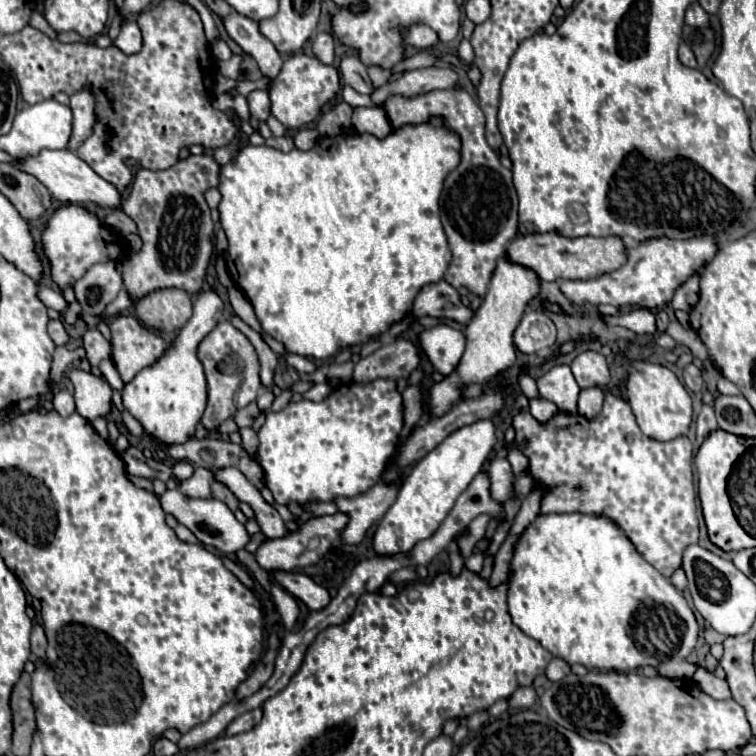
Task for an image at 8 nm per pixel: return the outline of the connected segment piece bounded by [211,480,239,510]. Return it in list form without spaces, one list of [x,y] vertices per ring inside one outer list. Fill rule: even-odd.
[[[213,480],[213,482],[211,482],[211,492],[213,492],[213,498],[217,498],[217,500],[225,502],[231,510],[237,510],[239,500],[233,496],[233,492],[229,492],[229,488],[225,488],[225,484],[221,484],[221,482]]]

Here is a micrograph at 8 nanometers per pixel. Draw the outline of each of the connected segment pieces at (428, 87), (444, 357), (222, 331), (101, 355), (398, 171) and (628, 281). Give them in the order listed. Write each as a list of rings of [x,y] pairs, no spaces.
[[[421,68],[421,70],[407,70],[397,80],[391,80],[377,88],[371,96],[375,104],[383,104],[389,96],[421,96],[433,90],[447,90],[457,84],[457,74],[449,68]]]
[[[439,324],[431,330],[425,330],[421,336],[421,348],[427,354],[427,358],[431,360],[431,364],[435,366],[435,370],[439,370],[443,376],[449,376],[451,372],[455,372],[463,352],[465,352],[465,334]]]
[[[229,320],[217,324],[217,328],[201,340],[197,348],[197,356],[205,368],[207,392],[209,392],[201,426],[205,426],[207,430],[217,430],[219,422],[231,418],[239,408],[251,404],[263,390],[259,380],[259,360],[247,336],[241,334]]]
[[[85,315],[82,318],[89,322],[89,330],[83,336],[83,346],[85,346],[85,352],[87,352],[87,360],[91,362],[91,366],[99,366],[101,360],[111,356],[111,346],[103,338],[103,334],[97,330],[97,318]]]
[[[431,120],[429,124],[419,126],[403,126],[391,132],[387,138],[379,140],[371,134],[349,134],[349,136],[335,136],[335,138],[321,138],[319,144],[307,152],[293,148],[291,152],[279,152],[269,146],[243,146],[237,156],[221,166],[219,170],[219,214],[221,226],[229,240],[227,250],[227,268],[239,288],[245,290],[247,298],[253,304],[257,320],[261,328],[271,338],[279,340],[287,352],[301,354],[307,358],[329,358],[343,348],[363,344],[373,336],[379,336],[389,330],[393,322],[399,322],[413,306],[417,292],[425,284],[439,282],[449,266],[451,252],[447,246],[447,238],[439,220],[439,194],[443,188],[445,176],[459,164],[459,138],[441,126],[441,120]]]
[[[715,234],[695,236],[693,240],[669,240],[667,236],[649,238],[645,242],[639,242],[635,248],[627,248],[627,262],[619,270],[601,274],[593,280],[561,280],[559,288],[573,304],[611,304],[617,308],[637,306],[657,312],[669,306],[675,290],[683,282],[687,282],[687,278],[691,278],[703,266],[707,266],[713,260],[713,256],[717,256],[717,252],[719,238]]]

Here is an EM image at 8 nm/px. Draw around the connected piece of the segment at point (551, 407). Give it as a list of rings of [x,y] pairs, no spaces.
[[[534,398],[529,400],[529,412],[539,422],[546,422],[556,415],[559,410],[555,404],[544,398]]]

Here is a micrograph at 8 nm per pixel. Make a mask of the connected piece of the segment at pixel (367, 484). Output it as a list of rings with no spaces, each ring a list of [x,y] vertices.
[[[377,378],[369,384],[349,382],[335,388],[325,400],[311,402],[299,400],[287,404],[279,412],[267,412],[267,420],[259,430],[257,462],[263,468],[265,484],[271,490],[277,504],[297,502],[301,506],[309,502],[333,502],[339,496],[359,496],[377,484],[395,452],[397,436],[403,428],[403,398],[395,380]]]

